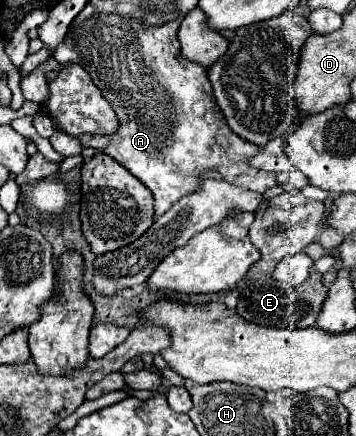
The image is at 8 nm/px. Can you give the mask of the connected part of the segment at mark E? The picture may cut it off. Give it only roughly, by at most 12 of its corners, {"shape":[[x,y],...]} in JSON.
{"shape":[[322,273],[298,287],[260,279],[238,315],[270,327],[312,327],[328,287]]}

